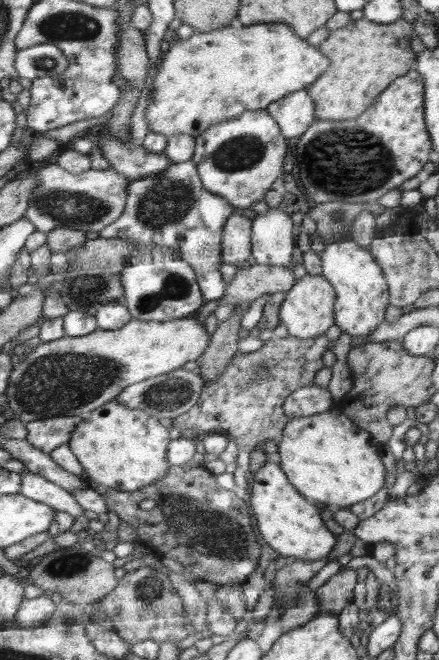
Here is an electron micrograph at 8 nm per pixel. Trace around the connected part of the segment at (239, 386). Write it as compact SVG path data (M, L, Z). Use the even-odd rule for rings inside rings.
M325 335L308 340L288 336L264 342L262 348L256 352L244 354L237 350L222 375L205 386L196 406L175 419L171 425L173 440L186 435L189 430L203 437L210 430L222 428L225 433L236 438L238 455L233 473L235 486L248 488L249 464L256 446L266 440L273 440L276 444L282 441L284 424L288 422L285 412L282 412L284 398L312 385L316 372L322 368L322 354L332 350L335 345L336 342Z

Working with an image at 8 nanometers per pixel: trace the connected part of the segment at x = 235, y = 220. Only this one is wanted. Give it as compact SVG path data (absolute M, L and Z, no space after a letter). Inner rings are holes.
M232 214L226 221L226 263L245 267L251 254L252 219L244 215Z

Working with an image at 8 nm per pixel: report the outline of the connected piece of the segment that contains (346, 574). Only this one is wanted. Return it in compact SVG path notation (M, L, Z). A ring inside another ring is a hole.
M342 565L339 571L317 589L318 610L338 614L348 603L353 602L353 591L358 582L358 571Z

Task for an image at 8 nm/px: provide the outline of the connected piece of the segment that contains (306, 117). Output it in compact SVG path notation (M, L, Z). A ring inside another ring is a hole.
M306 89L286 95L285 98L274 101L265 109L277 119L286 138L294 138L306 132L316 120L312 98Z

